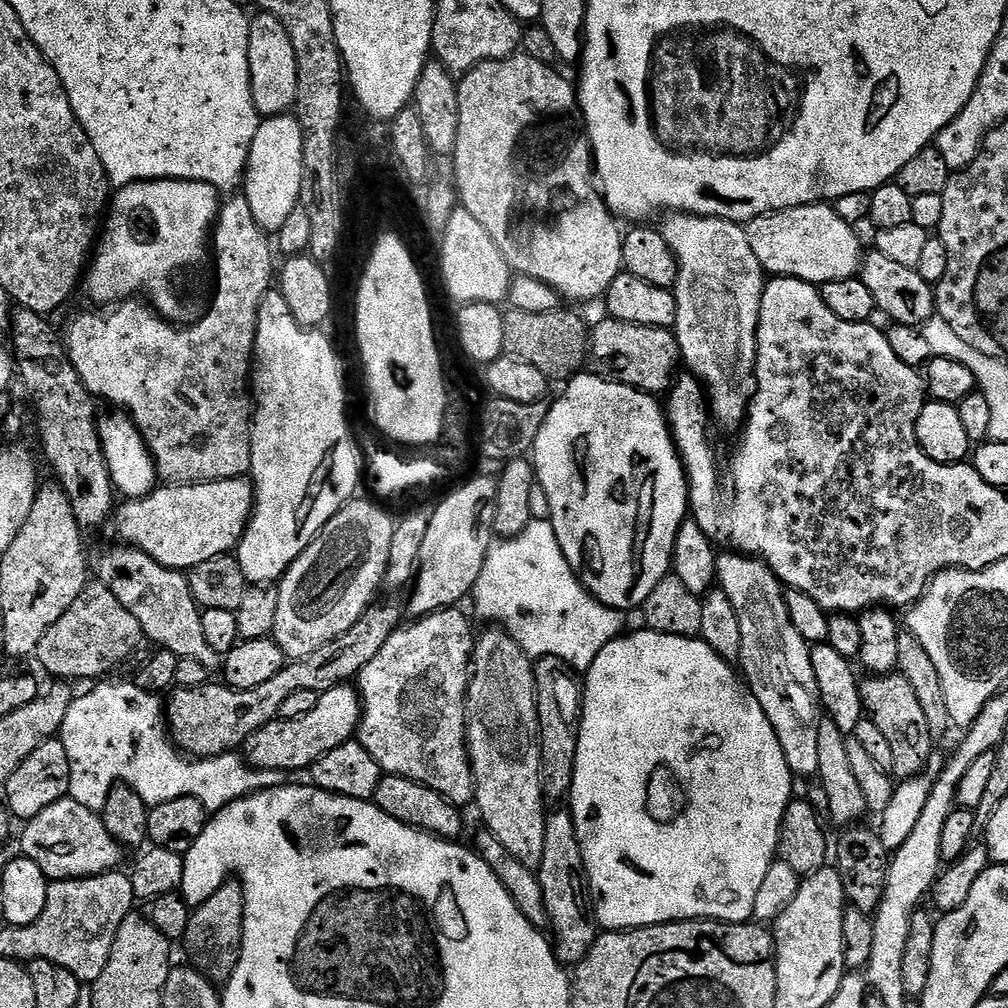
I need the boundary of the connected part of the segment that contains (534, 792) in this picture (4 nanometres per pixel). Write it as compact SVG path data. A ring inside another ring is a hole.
M492 630L496 632L479 633L478 639L474 644L474 651L472 653L472 665L470 668L470 679L468 682L468 756L472 760L472 777L476 783L476 795L474 797L474 808L480 811L480 816L484 819L483 827L487 831L494 834L494 838L498 838L498 842L502 842L502 846L506 846L506 850L510 850L510 854L514 854L514 858L518 858L518 862L522 862L522 866L536 870L539 869L542 862L542 850L546 843L546 801L544 798L544 791L542 790L542 782L540 781L540 771L542 770L542 746L540 745L540 727L538 726L538 702L536 701L536 670L534 667L533 657L527 656L522 650L522 646L518 646L518 642L514 642L514 638L503 630Z

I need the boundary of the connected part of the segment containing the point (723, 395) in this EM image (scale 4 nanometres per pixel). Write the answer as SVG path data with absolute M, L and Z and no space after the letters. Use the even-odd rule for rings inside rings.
M673 212L665 217L664 224L659 225L660 233L678 264L674 331L680 359L686 368L688 364L687 371L703 383L711 419L724 428L739 429L748 419L748 408L756 393L756 331L766 283L764 267L754 258L754 250L750 250L747 231L734 221L691 216L688 212Z

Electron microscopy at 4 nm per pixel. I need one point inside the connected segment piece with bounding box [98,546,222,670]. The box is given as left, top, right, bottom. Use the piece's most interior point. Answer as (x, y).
(160, 597)

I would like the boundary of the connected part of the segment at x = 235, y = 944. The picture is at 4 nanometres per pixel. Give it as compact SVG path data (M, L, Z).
M229 878L225 880L218 890L208 893L206 902L202 902L194 909L191 909L192 917L186 926L186 934L182 941L182 947L188 951L191 967L203 974L213 985L223 986L234 974L238 966L238 958L242 950L242 938L244 937L244 886L239 879Z

